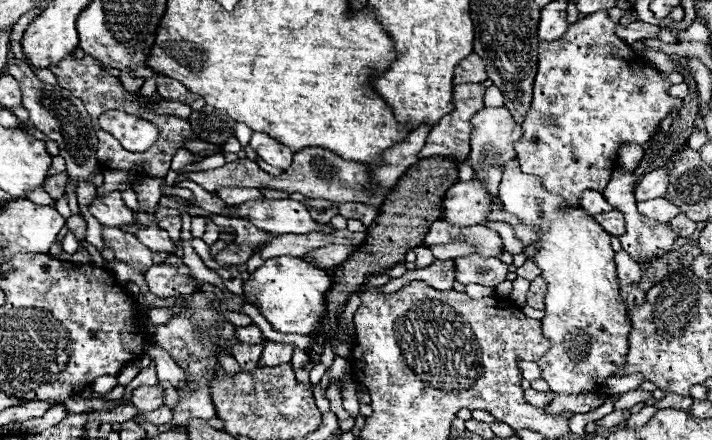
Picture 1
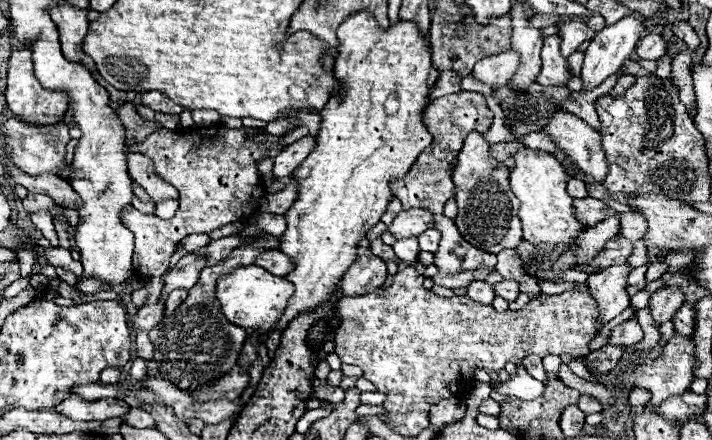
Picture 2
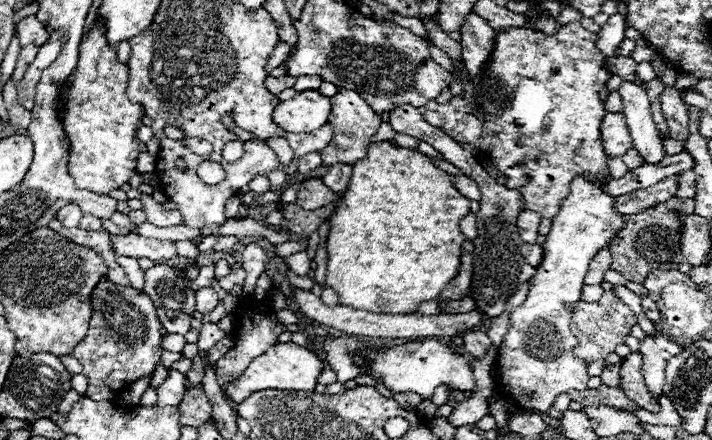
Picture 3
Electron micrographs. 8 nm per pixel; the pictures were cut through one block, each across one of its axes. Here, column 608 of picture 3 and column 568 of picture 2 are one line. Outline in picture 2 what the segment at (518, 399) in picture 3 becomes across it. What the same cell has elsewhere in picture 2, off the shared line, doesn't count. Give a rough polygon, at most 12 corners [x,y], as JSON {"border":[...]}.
{"border":[[514,154],[524,240],[568,244],[582,234],[562,164]]}

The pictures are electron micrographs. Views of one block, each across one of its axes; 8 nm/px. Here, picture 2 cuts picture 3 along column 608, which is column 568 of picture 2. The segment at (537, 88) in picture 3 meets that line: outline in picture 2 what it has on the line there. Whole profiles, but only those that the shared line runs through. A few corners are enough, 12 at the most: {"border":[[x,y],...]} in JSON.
{"border":[[544,38],[542,70],[536,82],[564,86],[570,78],[560,56],[560,38]]}

